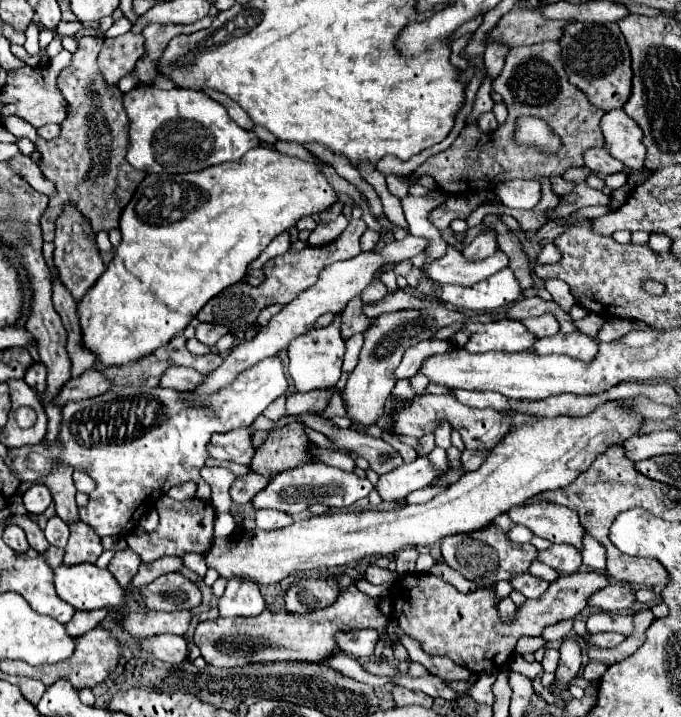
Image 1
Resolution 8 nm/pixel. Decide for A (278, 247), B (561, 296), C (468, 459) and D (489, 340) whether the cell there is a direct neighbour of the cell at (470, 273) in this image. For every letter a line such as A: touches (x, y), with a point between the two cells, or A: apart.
A: apart
B: apart
C: apart
D: apart

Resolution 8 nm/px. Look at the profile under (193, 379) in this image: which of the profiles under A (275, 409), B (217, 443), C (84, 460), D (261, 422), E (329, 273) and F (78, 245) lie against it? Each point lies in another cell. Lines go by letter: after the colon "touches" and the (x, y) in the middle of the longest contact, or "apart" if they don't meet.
A: apart
B: apart
C: touches (171, 388)
D: apart
E: touches (199, 383)
F: apart

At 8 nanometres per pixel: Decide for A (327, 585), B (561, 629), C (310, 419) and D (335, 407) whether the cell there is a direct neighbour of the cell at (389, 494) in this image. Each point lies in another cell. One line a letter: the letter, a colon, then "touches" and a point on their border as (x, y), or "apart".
A: apart
B: apart
C: touches (391, 470)
D: apart

